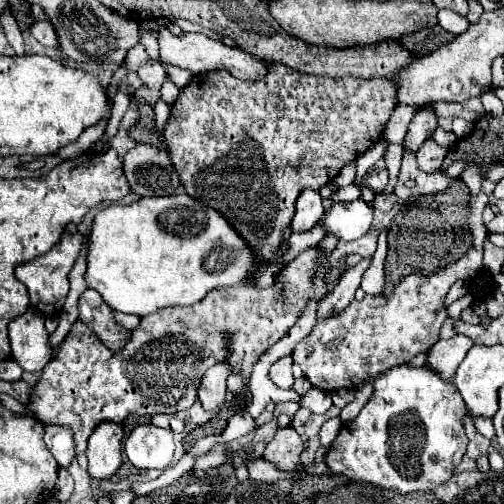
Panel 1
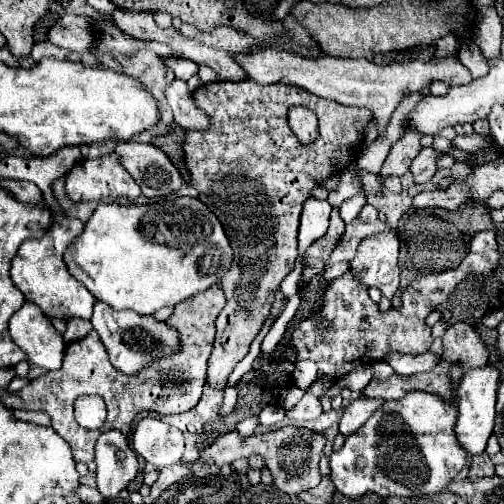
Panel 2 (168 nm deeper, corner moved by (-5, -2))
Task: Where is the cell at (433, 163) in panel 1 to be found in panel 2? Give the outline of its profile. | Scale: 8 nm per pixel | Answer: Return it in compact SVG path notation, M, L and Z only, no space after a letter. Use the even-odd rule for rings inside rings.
M422 148L420 154L412 160L410 172L412 172L416 184L424 184L424 182L428 182L428 180L434 176L434 172L436 172L436 158L438 158L438 156L440 156L440 154L438 154L436 150L432 150L432 148Z

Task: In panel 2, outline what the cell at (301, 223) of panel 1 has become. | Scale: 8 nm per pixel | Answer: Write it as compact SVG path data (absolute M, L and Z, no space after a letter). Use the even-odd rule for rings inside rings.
M308 198L304 202L304 210L300 216L300 230L298 230L298 252L304 254L318 238L322 238L328 230L332 206L326 200Z

